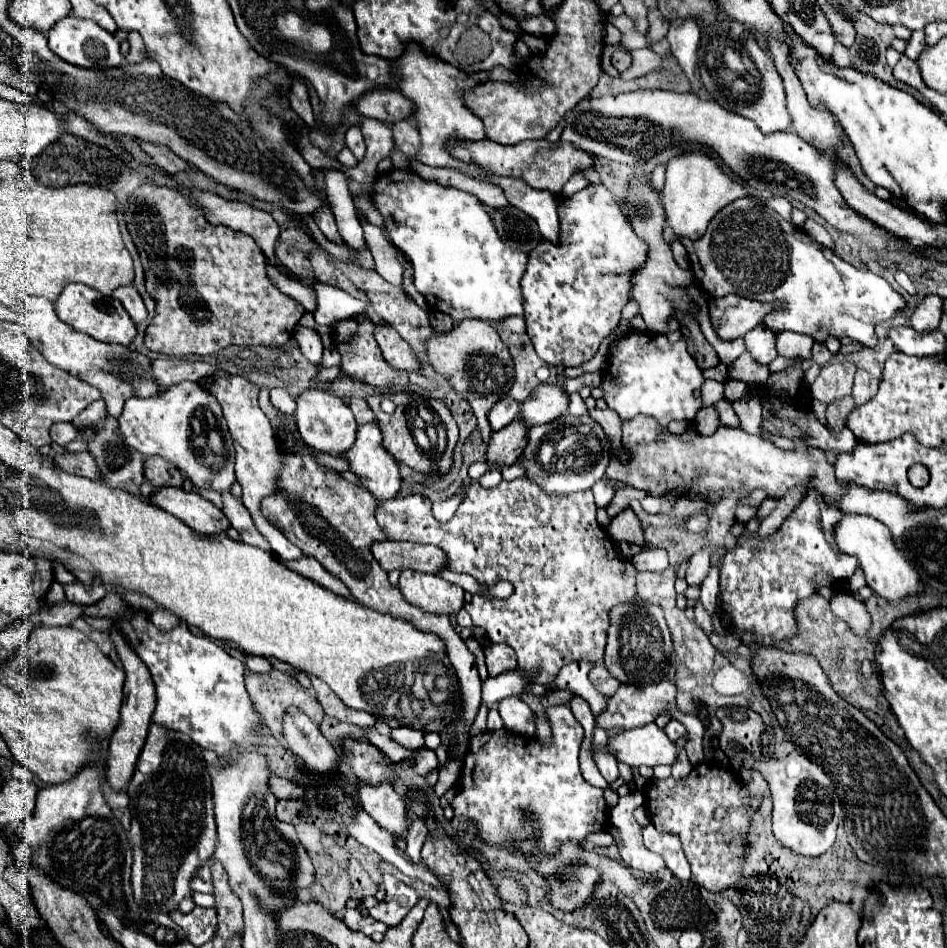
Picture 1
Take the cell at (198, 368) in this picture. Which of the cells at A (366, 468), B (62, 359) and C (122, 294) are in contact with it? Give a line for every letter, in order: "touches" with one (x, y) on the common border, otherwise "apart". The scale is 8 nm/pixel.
A: apart
B: touches (154, 376)
C: apart

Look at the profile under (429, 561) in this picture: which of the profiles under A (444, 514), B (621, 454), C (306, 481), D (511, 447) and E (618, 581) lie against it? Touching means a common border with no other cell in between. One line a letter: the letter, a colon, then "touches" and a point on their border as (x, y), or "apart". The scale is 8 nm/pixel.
A: apart
B: apart
C: touches (375, 557)
D: apart
E: touches (423, 543)

